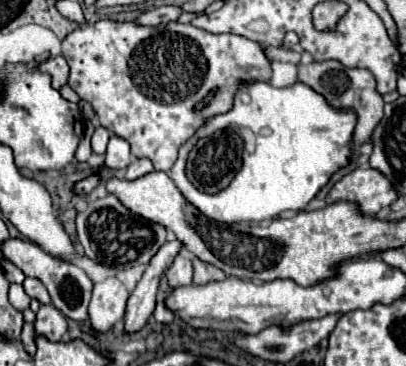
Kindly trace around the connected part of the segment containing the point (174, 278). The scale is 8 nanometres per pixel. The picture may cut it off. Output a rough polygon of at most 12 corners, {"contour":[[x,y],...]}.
{"contour":[[177,255],[167,269],[169,287],[191,285],[193,265]]}

